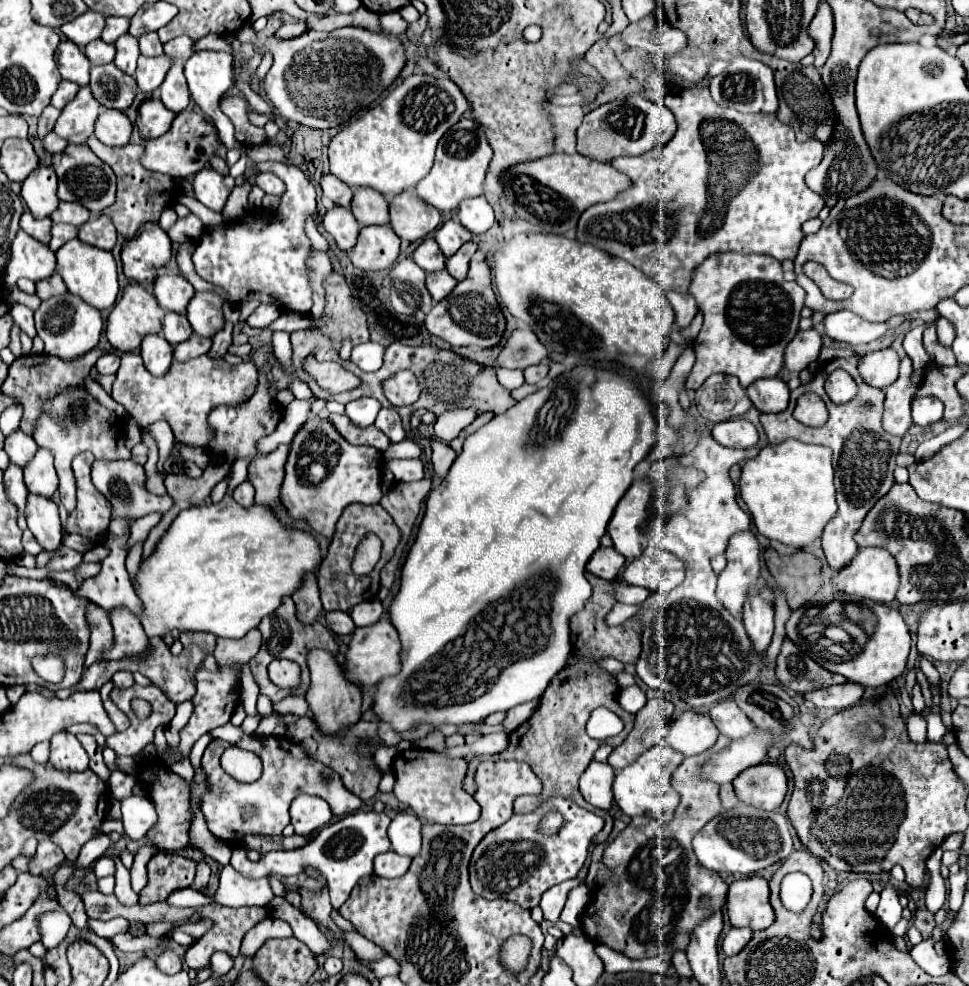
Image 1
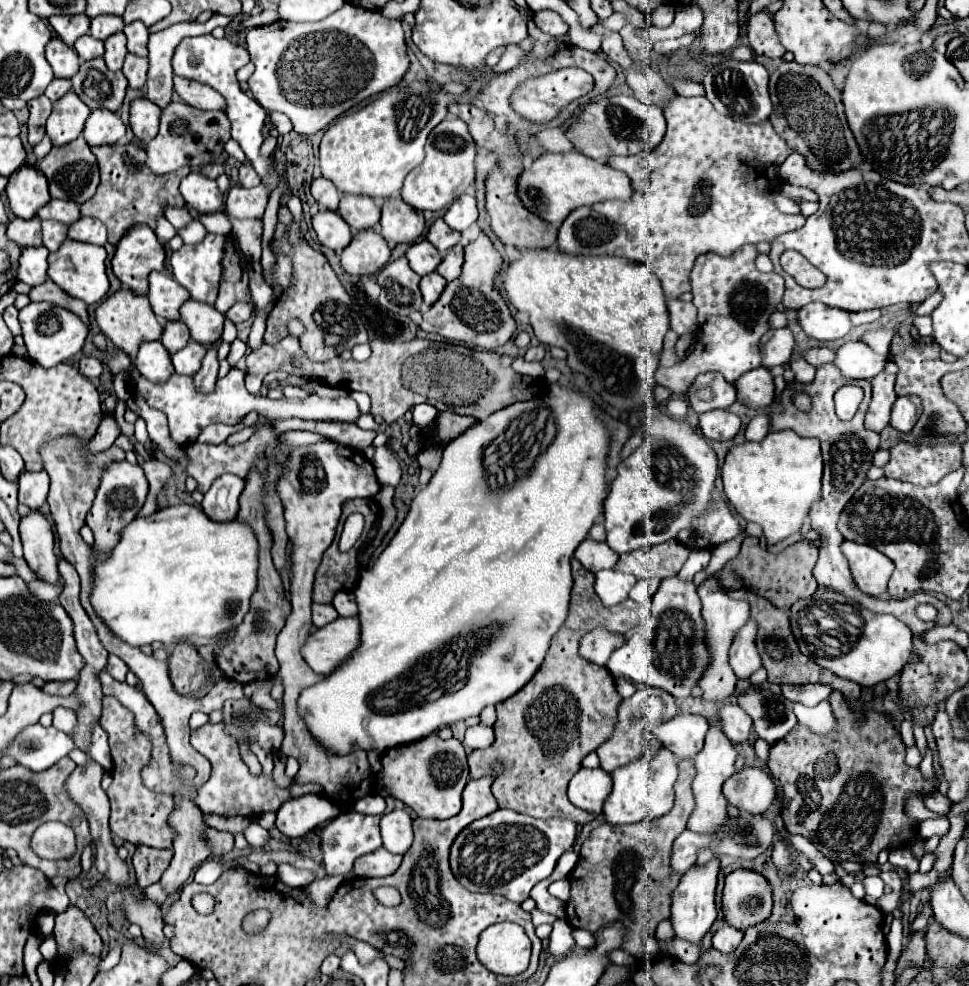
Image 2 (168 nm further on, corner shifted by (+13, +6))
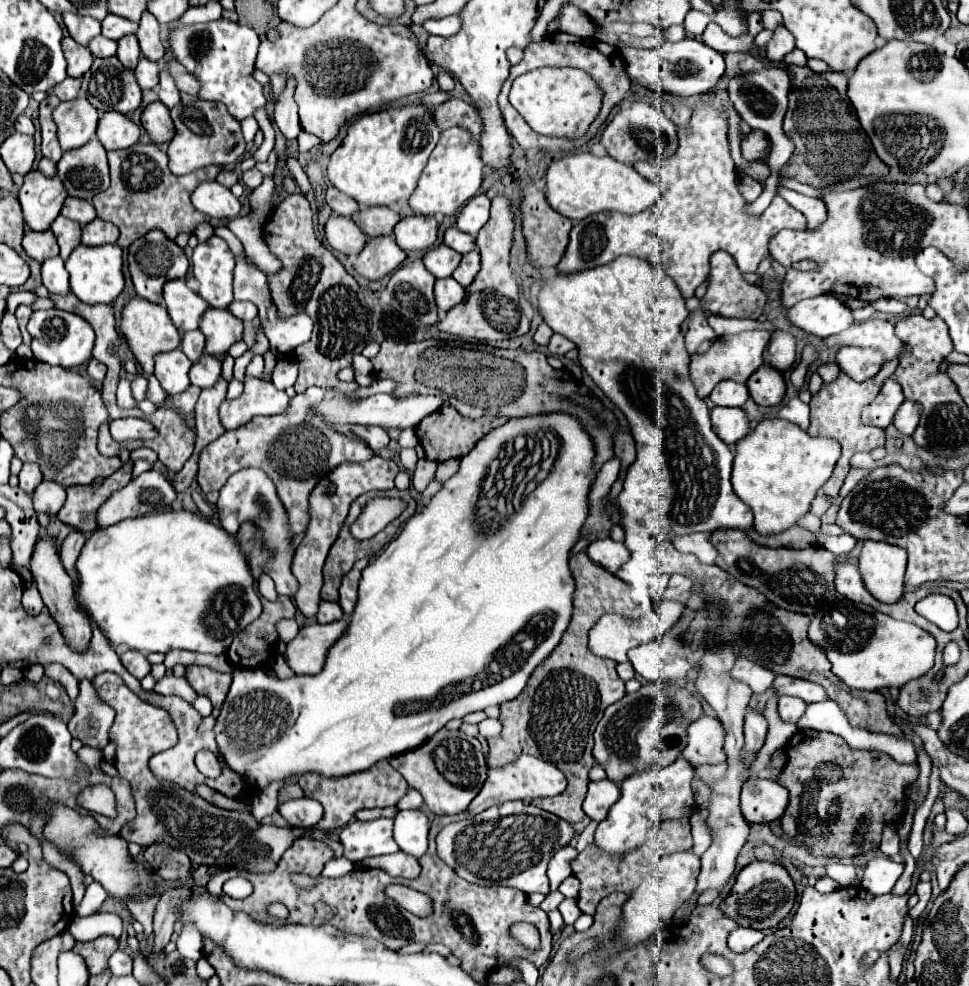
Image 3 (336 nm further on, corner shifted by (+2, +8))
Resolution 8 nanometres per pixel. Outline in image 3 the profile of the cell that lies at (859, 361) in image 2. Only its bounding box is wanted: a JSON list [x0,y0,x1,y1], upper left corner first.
[837,346,885,382]

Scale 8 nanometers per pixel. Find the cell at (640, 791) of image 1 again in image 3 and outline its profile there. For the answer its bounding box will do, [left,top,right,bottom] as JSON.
[595,758,693,854]

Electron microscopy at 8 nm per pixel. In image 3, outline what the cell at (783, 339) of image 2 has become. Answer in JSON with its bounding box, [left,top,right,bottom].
[763,330,795,372]

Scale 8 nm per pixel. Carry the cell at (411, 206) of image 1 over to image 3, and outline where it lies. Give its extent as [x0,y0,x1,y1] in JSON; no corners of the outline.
[395,216,437,250]

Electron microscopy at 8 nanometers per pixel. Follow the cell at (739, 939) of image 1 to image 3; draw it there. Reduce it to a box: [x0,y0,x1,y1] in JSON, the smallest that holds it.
[729,926,763,952]

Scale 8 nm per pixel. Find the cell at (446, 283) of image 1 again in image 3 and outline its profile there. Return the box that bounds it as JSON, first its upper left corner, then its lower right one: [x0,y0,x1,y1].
[435,278,465,312]

